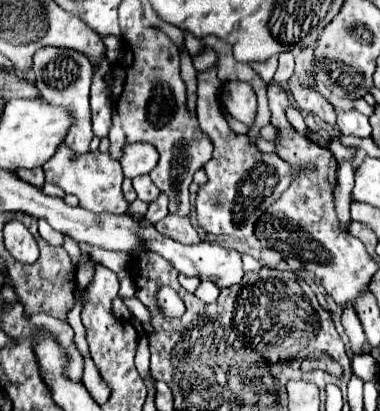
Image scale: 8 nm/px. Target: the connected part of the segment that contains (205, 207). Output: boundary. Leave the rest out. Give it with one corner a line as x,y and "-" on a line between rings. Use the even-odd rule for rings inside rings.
215,67
197,73
197,119
201,129
211,137
215,151
211,161
205,165
209,181
207,185
199,187
195,209
199,225
207,233
247,239
253,235
255,223
267,211
267,207
273,205
289,187
291,167
285,165
285,161
281,161
277,155
261,153
247,141
247,135
237,135
231,131
225,117
221,115
219,89
221,81
217,79

